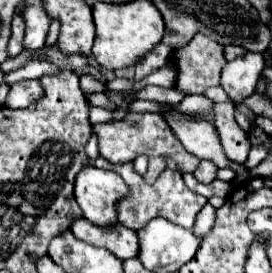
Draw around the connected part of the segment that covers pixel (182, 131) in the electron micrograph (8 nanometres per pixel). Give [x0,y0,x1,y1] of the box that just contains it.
[169,119,245,173]

